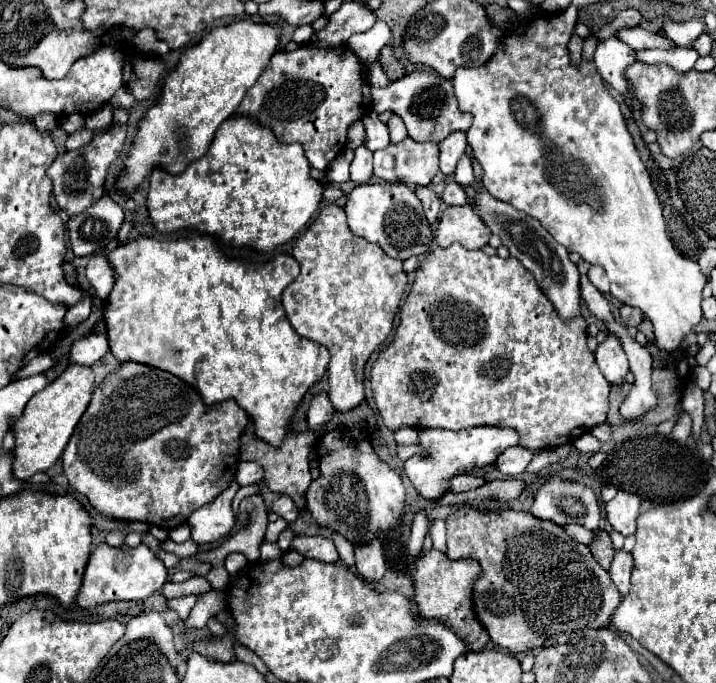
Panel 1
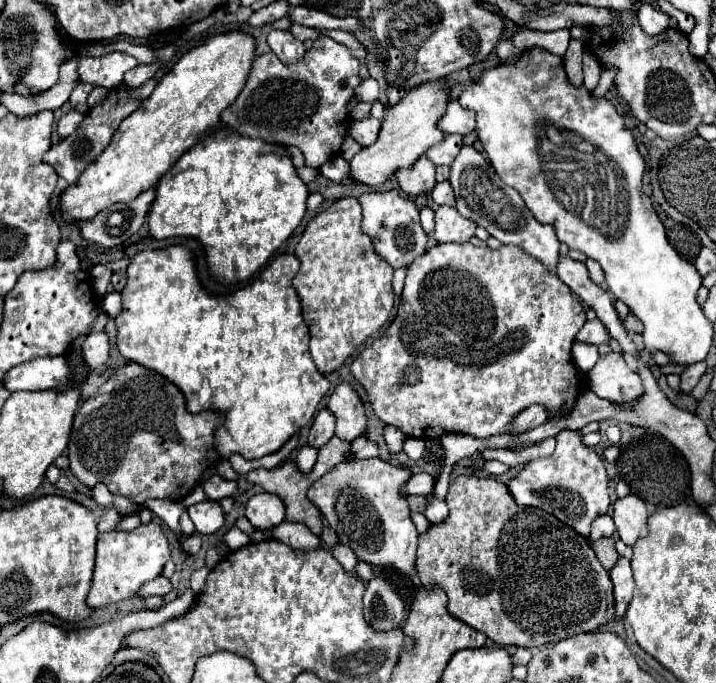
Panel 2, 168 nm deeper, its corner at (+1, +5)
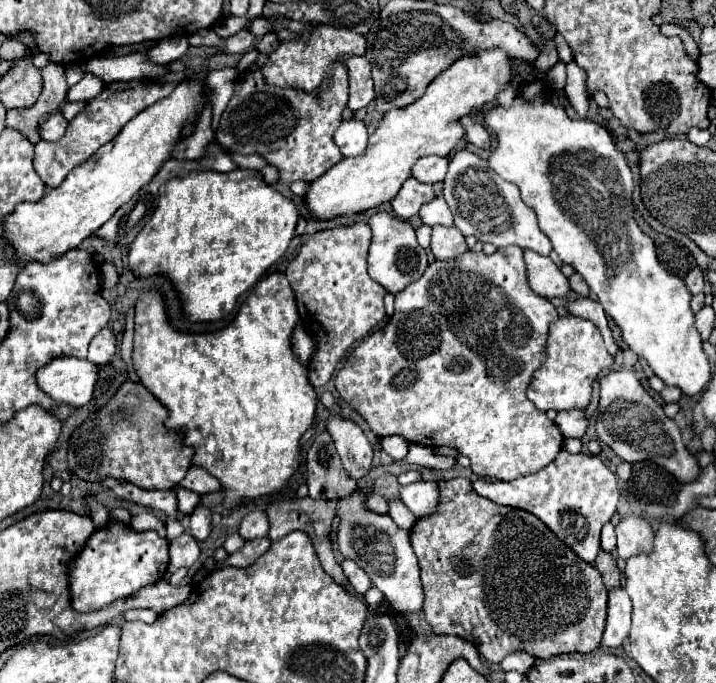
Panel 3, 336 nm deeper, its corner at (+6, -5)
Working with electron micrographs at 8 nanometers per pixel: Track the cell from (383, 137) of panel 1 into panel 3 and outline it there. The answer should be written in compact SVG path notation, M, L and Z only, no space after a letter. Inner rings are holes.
M360 120L342 122L334 132L334 142L344 156L358 156L360 152L364 152L368 144L368 132L364 122Z

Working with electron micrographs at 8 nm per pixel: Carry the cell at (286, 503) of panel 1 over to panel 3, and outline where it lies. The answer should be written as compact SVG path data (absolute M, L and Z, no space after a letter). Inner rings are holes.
M260 510L250 512L250 514L242 520L242 526L240 526L238 534L240 534L244 540L266 538L266 536L268 536L268 518L266 518L266 514L260 512Z

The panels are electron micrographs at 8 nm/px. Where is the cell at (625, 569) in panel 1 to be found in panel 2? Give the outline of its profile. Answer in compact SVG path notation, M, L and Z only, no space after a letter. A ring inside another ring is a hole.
M619 558L617 564L609 570L609 576L613 580L613 588L615 588L615 616L623 618L627 604L631 602L633 590L635 590L635 582L633 582L633 570L627 558Z

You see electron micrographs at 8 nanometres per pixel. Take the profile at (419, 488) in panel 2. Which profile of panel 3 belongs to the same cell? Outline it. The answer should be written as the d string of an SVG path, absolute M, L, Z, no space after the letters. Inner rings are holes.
M370 496L370 498L366 500L366 508L372 510L372 512L376 512L376 514L386 514L386 510L388 510L388 500L382 498L382 496Z

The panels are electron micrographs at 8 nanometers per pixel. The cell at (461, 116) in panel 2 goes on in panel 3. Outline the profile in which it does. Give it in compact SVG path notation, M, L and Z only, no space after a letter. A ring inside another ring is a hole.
M462 118L462 124L466 126L466 138L468 138L468 142L472 142L472 144L476 144L480 148L492 146L492 134L482 124L474 124L468 118Z

